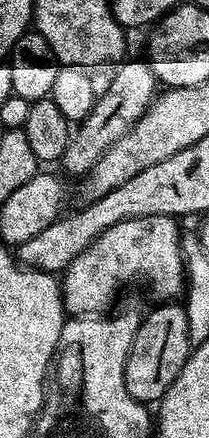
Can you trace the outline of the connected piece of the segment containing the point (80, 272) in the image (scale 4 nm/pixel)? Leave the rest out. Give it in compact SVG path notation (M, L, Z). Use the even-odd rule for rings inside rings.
M151 215L150 217L134 217L130 221L122 221L118 225L110 225L110 229L102 232L97 239L62 273L60 294L64 297L64 310L69 316L99 315L107 312L113 306L116 294L127 283L141 279L148 286L150 294L156 301L176 301L186 290L186 276L184 274L184 249L182 234L175 218L170 215Z

